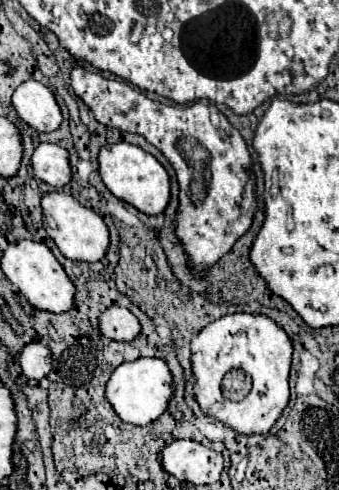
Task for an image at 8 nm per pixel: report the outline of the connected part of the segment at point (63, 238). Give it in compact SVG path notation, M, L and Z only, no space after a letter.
M57 191L43 195L41 209L43 209L43 225L45 225L47 235L55 241L57 249L67 259L95 263L105 257L105 251L109 247L109 231L103 219L95 211L79 205L79 201L73 195L57 193Z

